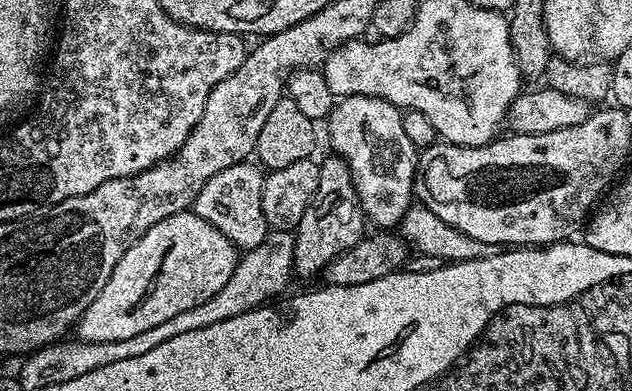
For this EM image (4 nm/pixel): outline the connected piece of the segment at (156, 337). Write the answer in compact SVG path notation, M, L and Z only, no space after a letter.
M270 231L263 243L247 250L237 260L234 275L228 280L226 287L218 291L218 295L198 307L190 307L190 311L182 311L182 315L174 315L174 319L166 319L166 323L158 323L158 327L150 327L150 331L142 331L142 335L100 343L100 349L96 349L96 368L106 367L106 363L118 363L118 359L134 359L134 355L146 355L146 351L158 347L158 343L166 343L166 339L174 339L174 335L186 335L186 331L198 331L198 327L210 327L210 323L234 319L234 315L259 309L279 298L283 294L280 292L287 287L288 280L293 280L294 277L292 260L295 247L296 239L291 232Z

